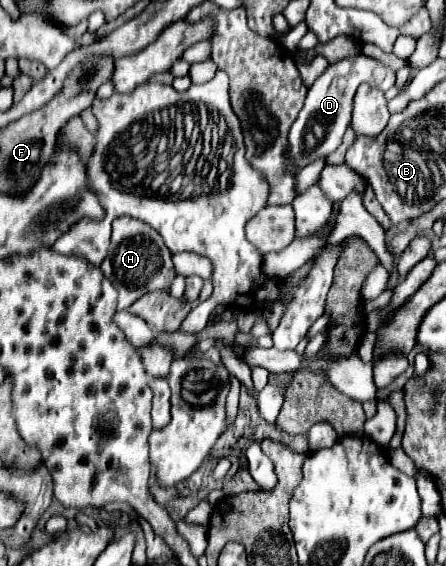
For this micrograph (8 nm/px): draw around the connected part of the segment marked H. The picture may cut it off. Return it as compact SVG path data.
M120 217L112 223L112 243L106 259L100 265L104 277L118 289L118 311L128 309L136 299L152 289L168 289L176 277L172 265L172 253L166 247L160 233L156 233L144 221L132 217Z

